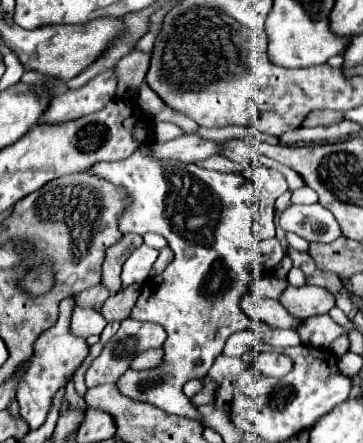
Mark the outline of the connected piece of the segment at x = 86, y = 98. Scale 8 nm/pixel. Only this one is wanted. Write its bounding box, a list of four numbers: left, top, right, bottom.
[39,68,115,122]

